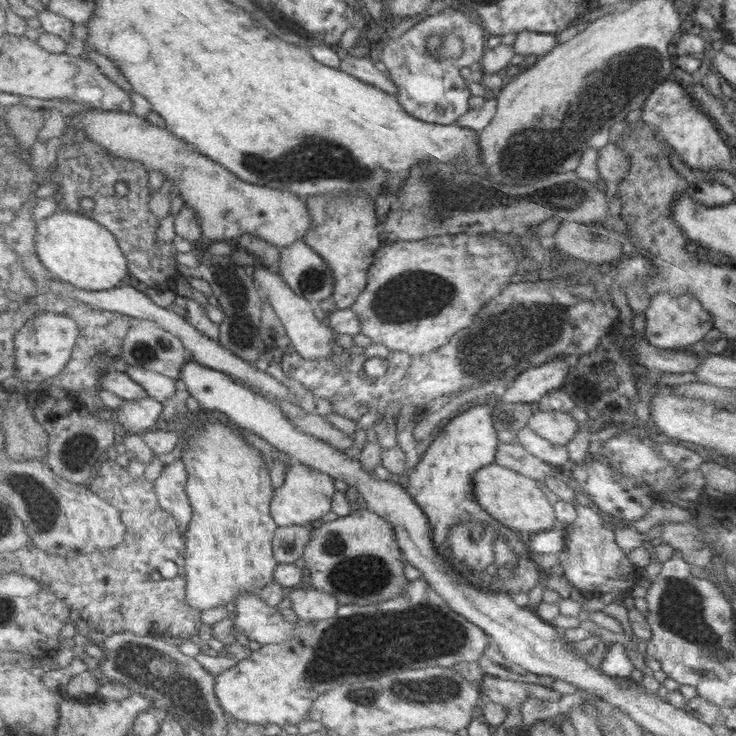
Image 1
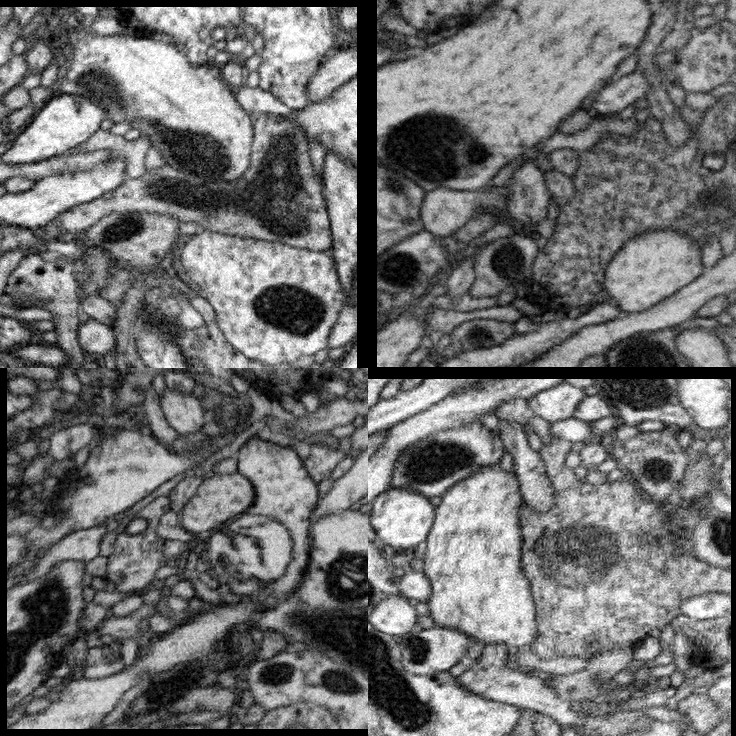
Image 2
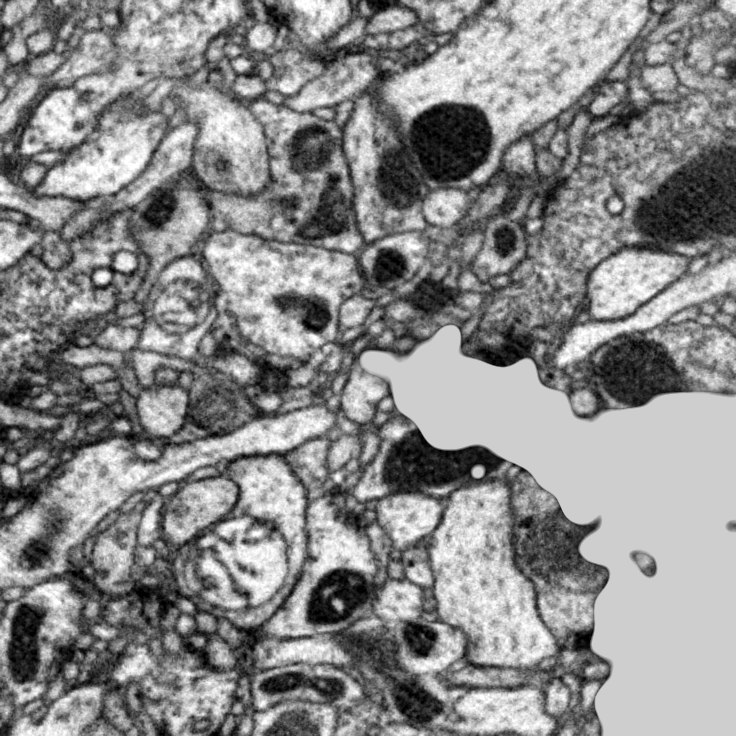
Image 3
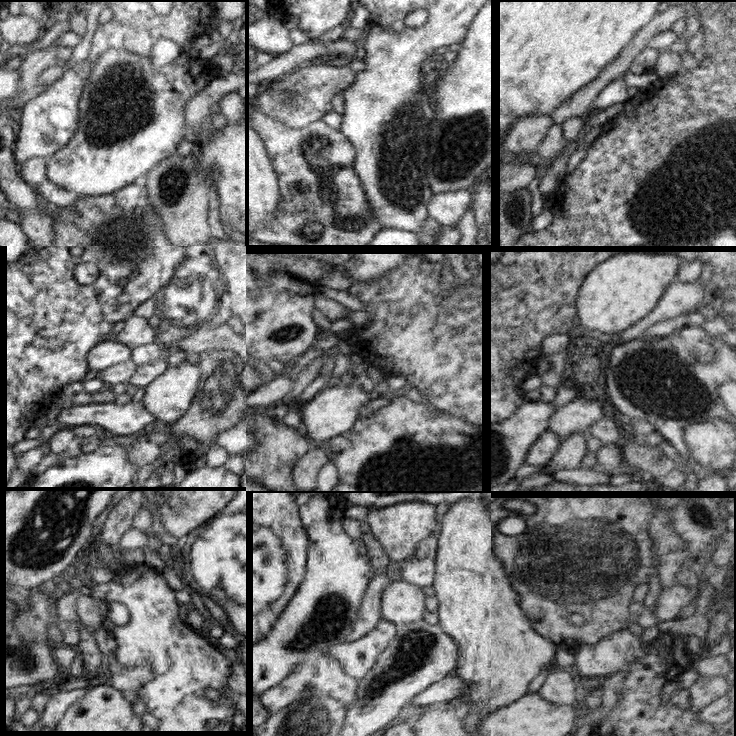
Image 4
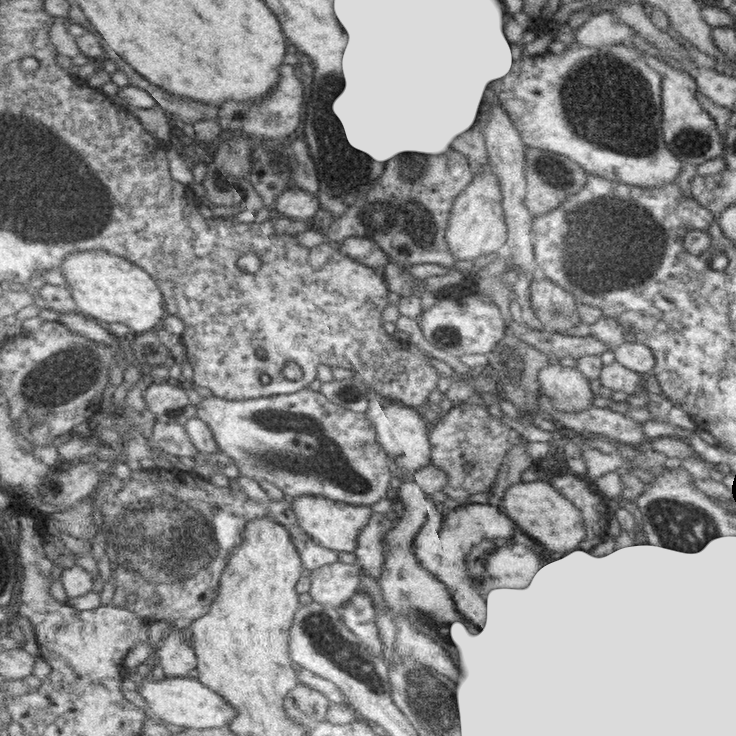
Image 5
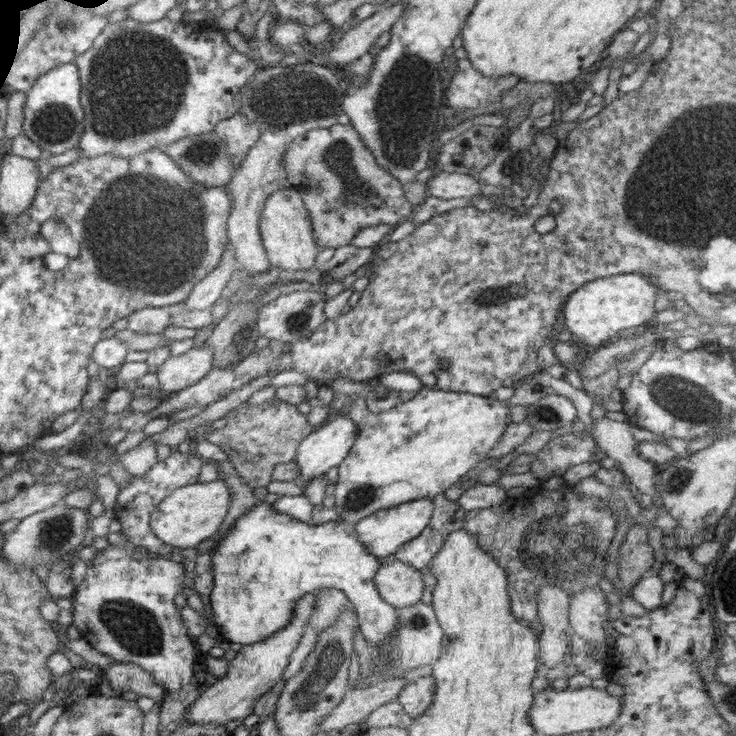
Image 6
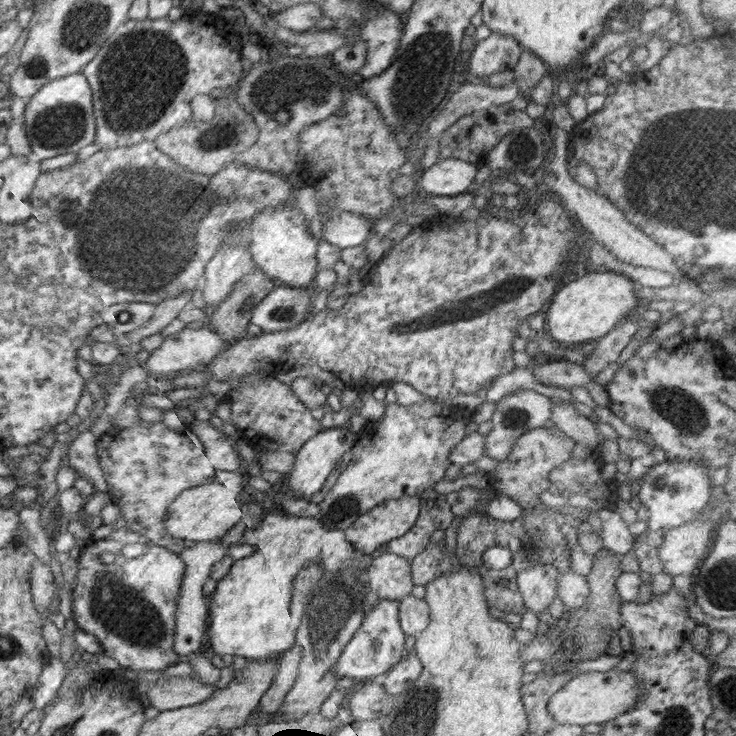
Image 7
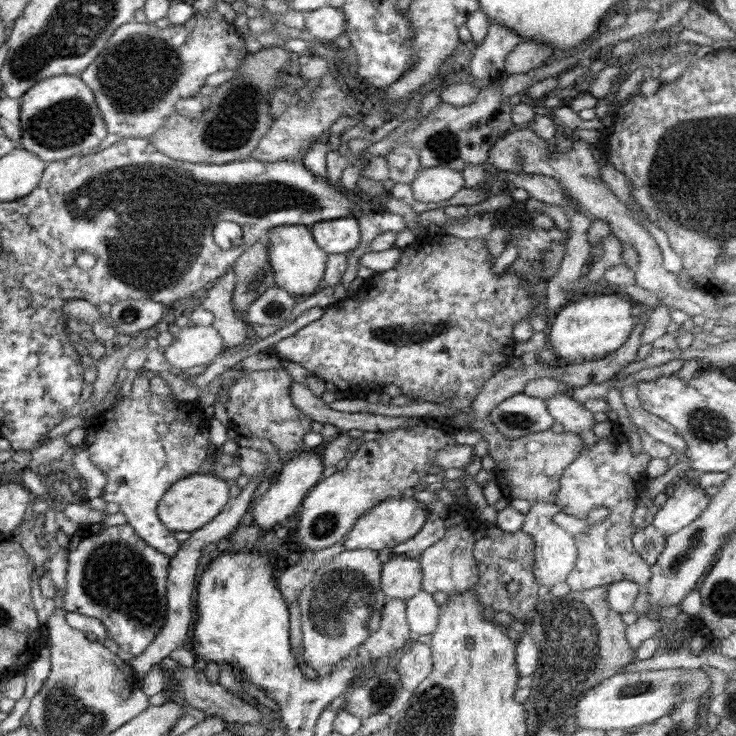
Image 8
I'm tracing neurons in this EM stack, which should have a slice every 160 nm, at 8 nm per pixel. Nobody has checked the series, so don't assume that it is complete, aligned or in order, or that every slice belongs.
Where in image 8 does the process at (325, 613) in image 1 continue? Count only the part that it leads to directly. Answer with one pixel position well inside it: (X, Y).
(401, 579)

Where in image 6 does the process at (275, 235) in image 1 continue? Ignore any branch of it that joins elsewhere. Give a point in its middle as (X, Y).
(444, 186)

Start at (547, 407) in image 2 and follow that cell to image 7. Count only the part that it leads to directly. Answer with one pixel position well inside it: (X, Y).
(408, 451)

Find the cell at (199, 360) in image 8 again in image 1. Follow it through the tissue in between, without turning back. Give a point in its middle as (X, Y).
(555, 428)

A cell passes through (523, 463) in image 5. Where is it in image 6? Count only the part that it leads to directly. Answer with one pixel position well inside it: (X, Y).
(243, 501)

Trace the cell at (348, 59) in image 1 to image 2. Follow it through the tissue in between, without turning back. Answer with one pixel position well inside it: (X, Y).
(333, 72)

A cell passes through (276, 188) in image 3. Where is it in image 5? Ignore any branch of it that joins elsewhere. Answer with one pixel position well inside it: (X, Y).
(405, 213)

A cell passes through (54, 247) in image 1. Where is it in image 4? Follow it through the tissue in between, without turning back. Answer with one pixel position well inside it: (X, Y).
(616, 295)

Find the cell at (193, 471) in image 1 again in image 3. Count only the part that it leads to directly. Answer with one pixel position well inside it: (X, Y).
(479, 587)

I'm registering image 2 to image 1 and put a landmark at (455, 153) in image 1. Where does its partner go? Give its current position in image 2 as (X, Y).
(270, 139)

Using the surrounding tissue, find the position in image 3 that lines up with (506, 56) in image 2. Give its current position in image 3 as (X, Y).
(513, 54)

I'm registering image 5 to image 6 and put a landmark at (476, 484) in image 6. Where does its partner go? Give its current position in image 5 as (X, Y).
(255, 483)

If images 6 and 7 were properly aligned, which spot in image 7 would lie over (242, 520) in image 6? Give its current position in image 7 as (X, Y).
(252, 507)

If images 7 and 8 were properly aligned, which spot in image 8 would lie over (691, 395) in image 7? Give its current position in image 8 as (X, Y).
(710, 400)

